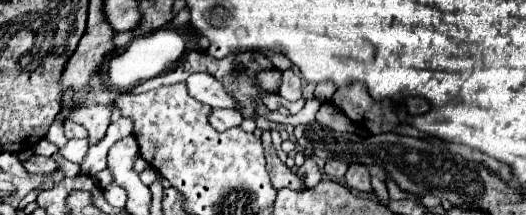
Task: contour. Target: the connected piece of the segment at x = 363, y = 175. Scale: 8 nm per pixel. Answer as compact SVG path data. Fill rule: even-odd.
M351 164L349 170L347 170L347 174L343 176L343 180L347 182L349 188L355 188L359 192L367 192L367 194L373 192L369 170L363 164Z

